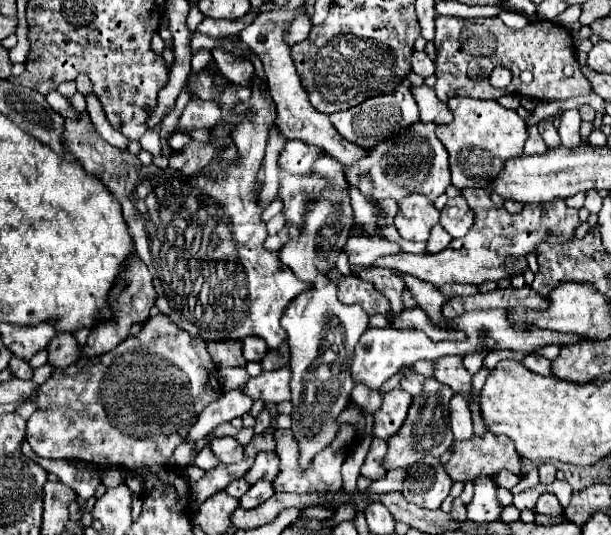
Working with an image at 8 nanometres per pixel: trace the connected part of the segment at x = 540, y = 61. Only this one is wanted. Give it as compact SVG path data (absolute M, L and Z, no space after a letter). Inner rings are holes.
M438 16L436 18L436 96L442 102L448 102L454 96L466 96L466 98L484 98L484 100L496 100L504 94L518 94L518 96L530 96L536 100L566 100L566 98L576 98L592 92L590 82L584 78L580 72L580 64L576 62L576 48L570 32L554 22L548 20L534 20L522 30L512 30L506 24L502 24L500 18L482 18L482 22L472 22L472 24L454 24L452 16ZM496 66L508 68L512 72L512 82L504 88L492 88L490 86L490 74ZM530 70L532 72L532 82L524 84L520 80L520 72Z

